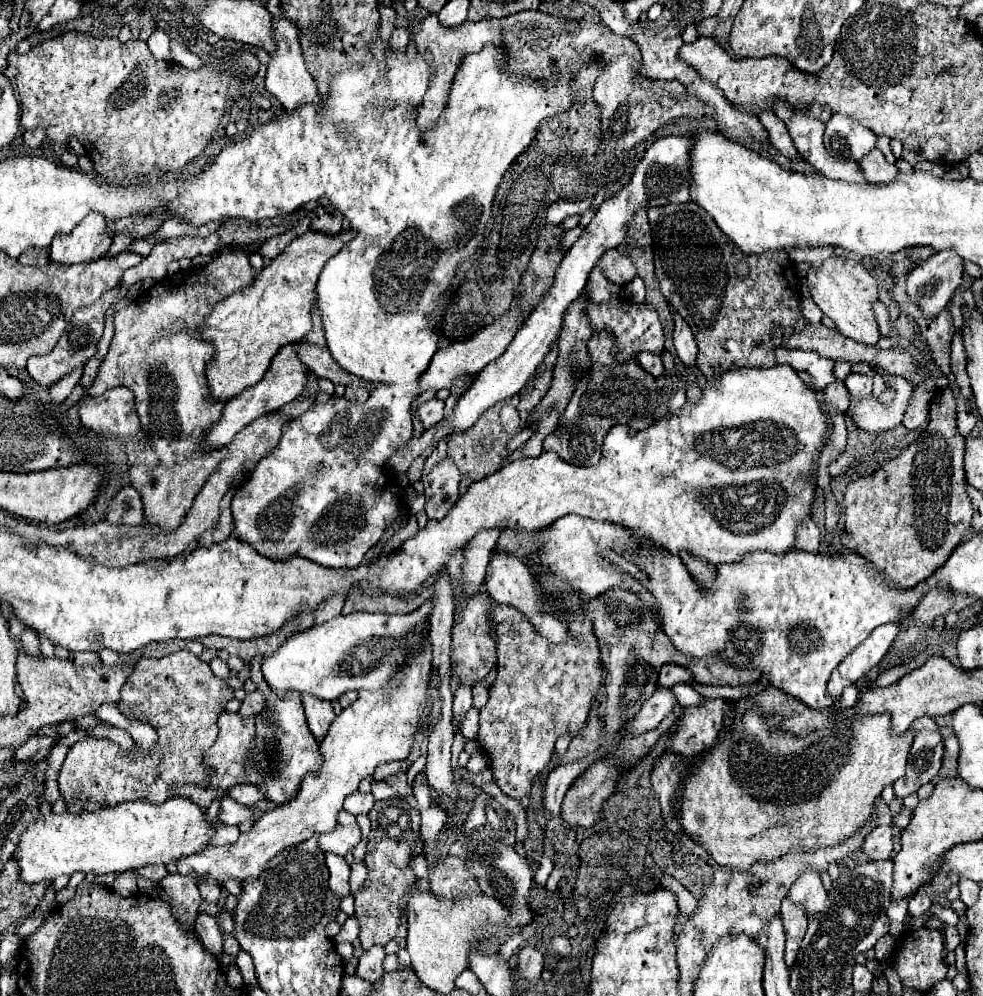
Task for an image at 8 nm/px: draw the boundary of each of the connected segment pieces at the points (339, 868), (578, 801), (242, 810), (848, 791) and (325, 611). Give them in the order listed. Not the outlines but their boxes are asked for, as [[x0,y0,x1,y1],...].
[[326,854,350,896],[562,762,618,828],[218,796,256,826],[680,710,912,872],[314,596,344,624]]

